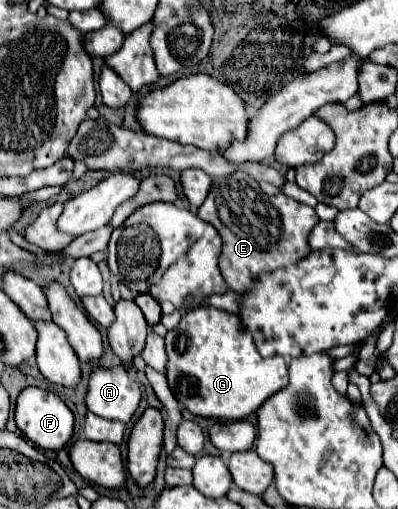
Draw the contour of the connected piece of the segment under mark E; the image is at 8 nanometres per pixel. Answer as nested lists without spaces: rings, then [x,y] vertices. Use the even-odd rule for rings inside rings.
[[[245,172],[213,178],[207,200],[199,206],[197,216],[213,224],[221,236],[223,246],[219,270],[227,286],[235,292],[245,292],[261,272],[297,264],[303,256],[307,256],[311,252],[307,246],[307,236],[319,222],[311,206],[295,202],[283,192],[277,196],[267,196],[259,188],[259,182]]]

